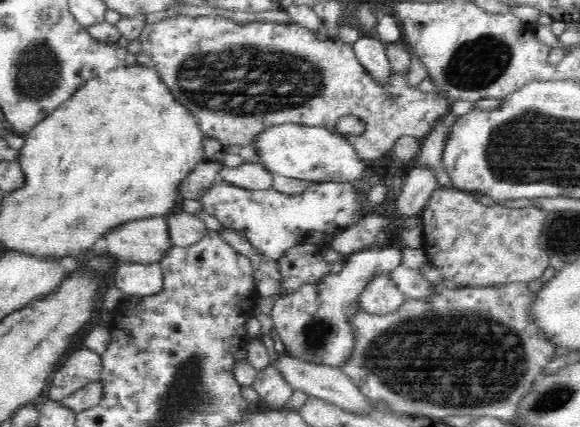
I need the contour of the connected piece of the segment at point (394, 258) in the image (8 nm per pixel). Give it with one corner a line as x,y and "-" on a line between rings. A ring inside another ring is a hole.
396,244
385,250
365,249
348,255
344,261
341,272
330,273
320,281
303,285
296,292
275,299
270,310
273,328
278,332
277,336
284,343
288,354
336,368
343,363
354,342
345,320
358,310
356,298
370,280
392,272
401,264
402,250

